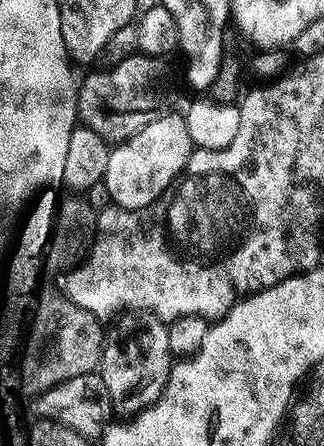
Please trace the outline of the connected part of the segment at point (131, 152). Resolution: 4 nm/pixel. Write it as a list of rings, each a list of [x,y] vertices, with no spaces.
[[[171,111],[165,117],[156,119],[144,127],[144,131],[136,131],[136,135],[129,137],[127,141],[119,141],[111,148],[108,159],[108,171],[104,182],[108,187],[108,195],[111,202],[119,205],[122,209],[143,209],[148,207],[156,198],[162,196],[167,189],[171,188],[187,172],[190,164],[190,155],[196,146],[188,135],[185,116]]]

